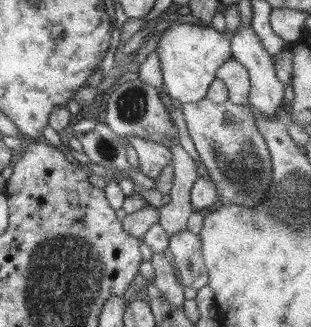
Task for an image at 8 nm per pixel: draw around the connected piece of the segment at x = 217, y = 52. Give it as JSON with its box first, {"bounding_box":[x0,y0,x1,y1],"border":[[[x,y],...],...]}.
{"bounding_box":[156,24,234,104],"border":[[[176,24],[166,30],[156,47],[165,91],[181,104],[200,102],[207,98],[208,87],[217,77],[220,65],[232,59],[231,39],[234,32],[225,28],[224,33],[220,33],[211,25],[196,24]]]}

